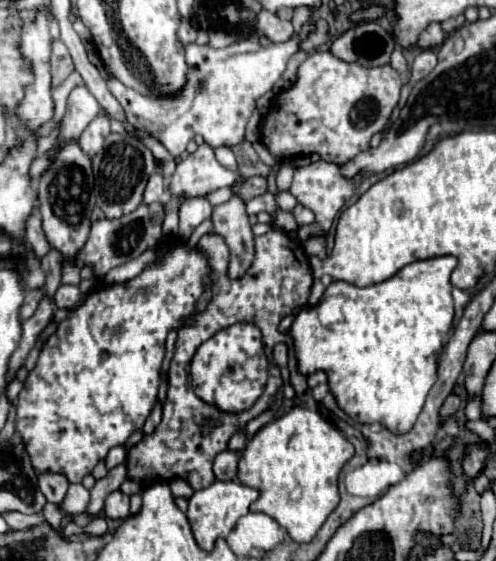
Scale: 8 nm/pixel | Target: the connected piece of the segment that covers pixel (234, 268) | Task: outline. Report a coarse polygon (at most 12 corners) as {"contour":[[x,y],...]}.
{"contour":[[239,197],[215,207],[213,231],[231,253],[227,275],[243,277],[255,257]]}

